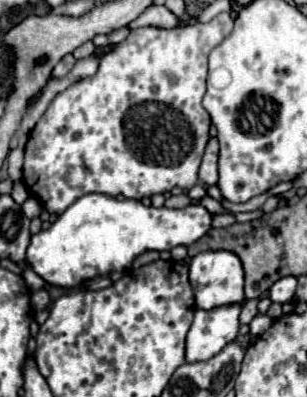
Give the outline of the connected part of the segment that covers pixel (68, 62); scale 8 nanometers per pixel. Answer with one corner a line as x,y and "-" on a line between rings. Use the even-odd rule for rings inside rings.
65,55
53,69
53,77
65,77
75,65
75,57
73,55

